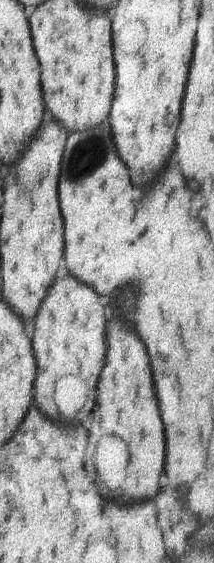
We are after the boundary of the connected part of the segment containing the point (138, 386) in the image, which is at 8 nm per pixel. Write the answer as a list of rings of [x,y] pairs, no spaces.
[[[113,318],[109,330],[107,366],[103,369],[99,380],[99,406],[93,410],[93,424],[89,428],[91,442],[101,440],[103,436],[109,434],[119,436],[129,444],[131,464],[129,464],[127,480],[119,490],[99,490],[99,494],[105,500],[119,500],[119,502],[137,502],[137,500],[155,498],[159,492],[159,478],[163,476],[163,468],[165,468],[167,438],[159,412],[147,348],[141,342],[139,334],[119,318]]]

